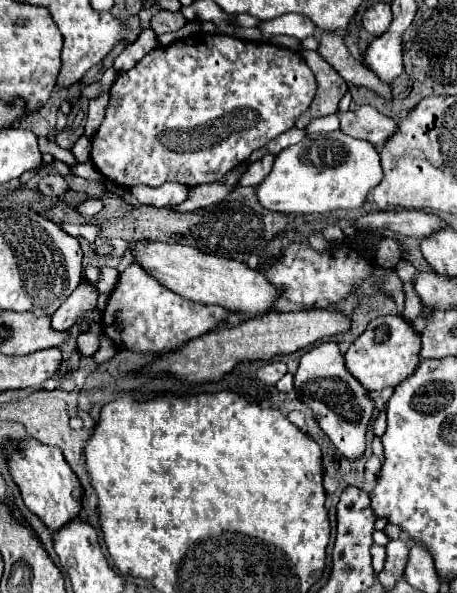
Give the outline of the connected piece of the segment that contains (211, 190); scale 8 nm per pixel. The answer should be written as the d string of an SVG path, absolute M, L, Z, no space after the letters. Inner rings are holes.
M247 165L235 167L229 175L225 175L225 179L221 179L221 183L203 183L201 187L189 187L187 199L173 209L175 211L197 211L197 209L223 201L237 187L237 179L241 177L241 173L245 169L247 169Z

